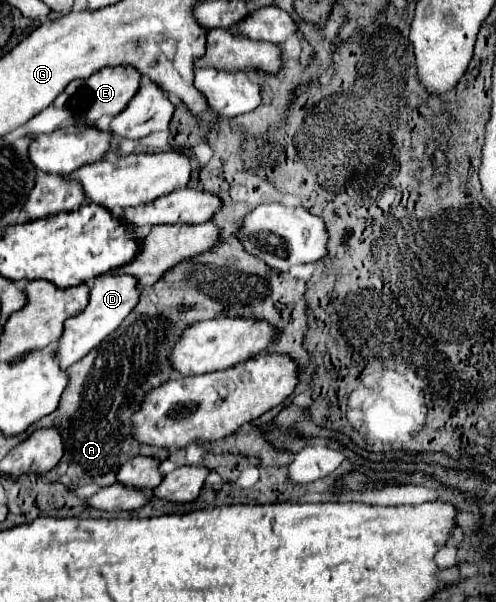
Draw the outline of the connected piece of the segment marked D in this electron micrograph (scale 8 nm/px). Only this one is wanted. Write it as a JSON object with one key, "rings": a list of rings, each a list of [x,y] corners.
{"rings":[[[106,272],[106,274],[98,276],[94,282],[94,288],[90,292],[88,308],[78,316],[68,318],[64,324],[66,328],[64,328],[64,334],[56,348],[60,366],[64,370],[70,368],[74,362],[78,362],[82,356],[86,356],[86,352],[90,352],[94,346],[98,346],[110,332],[114,332],[122,324],[122,320],[134,310],[138,300],[140,300],[138,278],[128,276],[128,274],[114,274],[114,272]]]}

